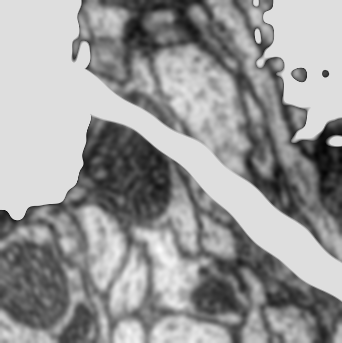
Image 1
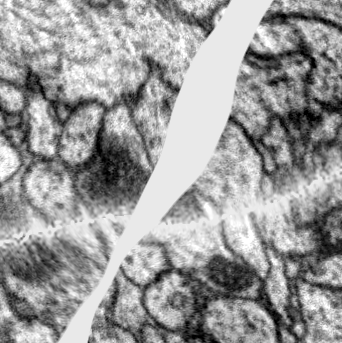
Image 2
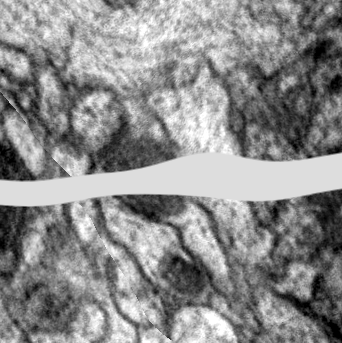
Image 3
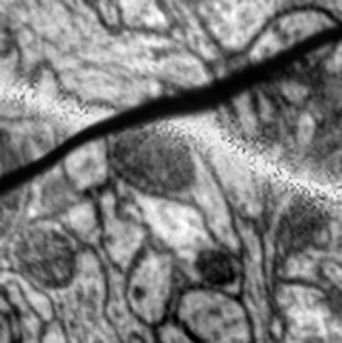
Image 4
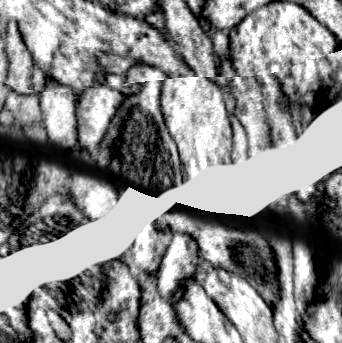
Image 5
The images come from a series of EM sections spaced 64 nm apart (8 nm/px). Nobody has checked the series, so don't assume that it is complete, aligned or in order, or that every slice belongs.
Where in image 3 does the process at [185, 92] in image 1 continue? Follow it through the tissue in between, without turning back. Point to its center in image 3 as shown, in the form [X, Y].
[197, 112]

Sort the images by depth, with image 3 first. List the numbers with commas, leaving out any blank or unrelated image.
3, 2, 4, 5, 1

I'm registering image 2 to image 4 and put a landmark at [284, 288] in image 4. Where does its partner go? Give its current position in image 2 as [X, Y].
[310, 293]

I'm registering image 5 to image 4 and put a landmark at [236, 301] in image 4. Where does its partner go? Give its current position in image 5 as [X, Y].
[263, 299]

